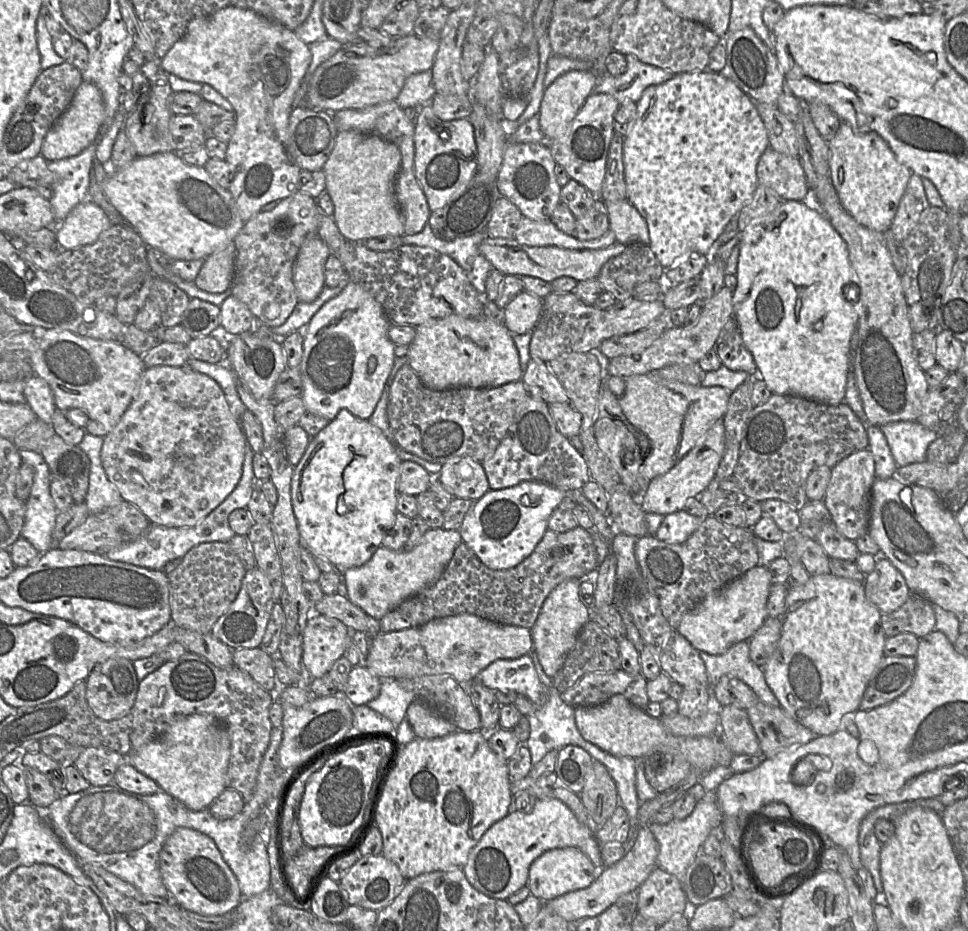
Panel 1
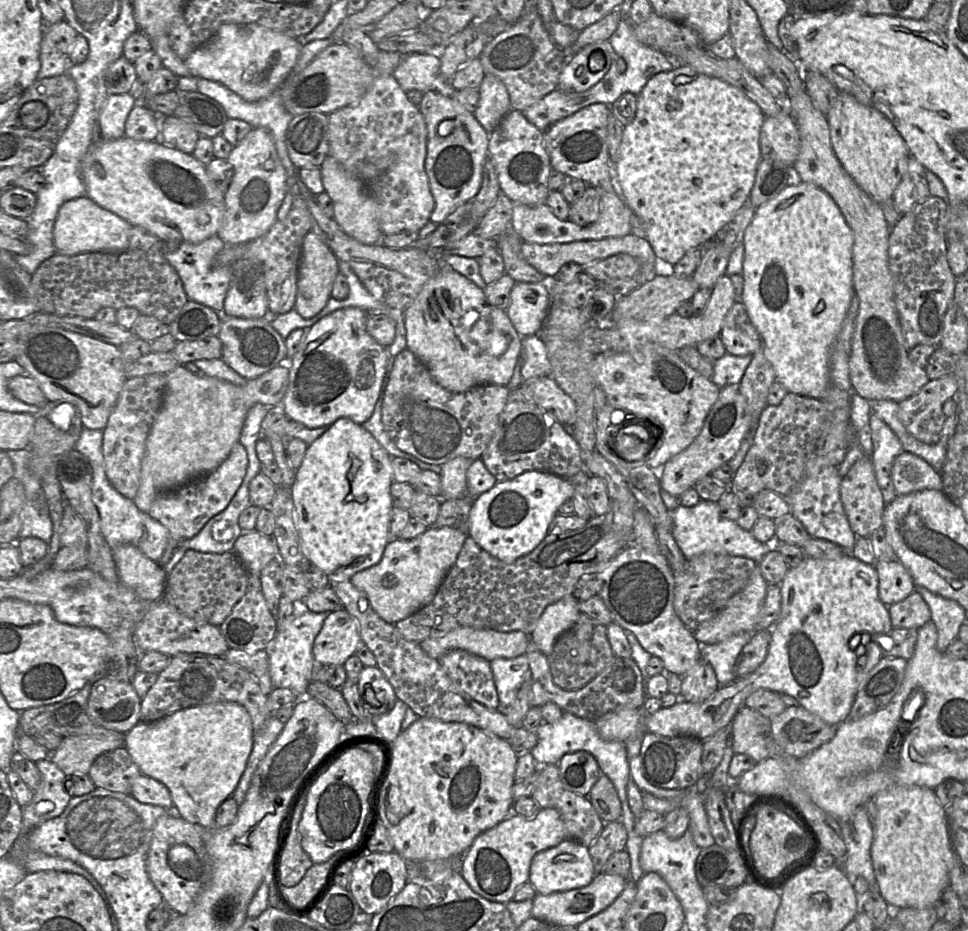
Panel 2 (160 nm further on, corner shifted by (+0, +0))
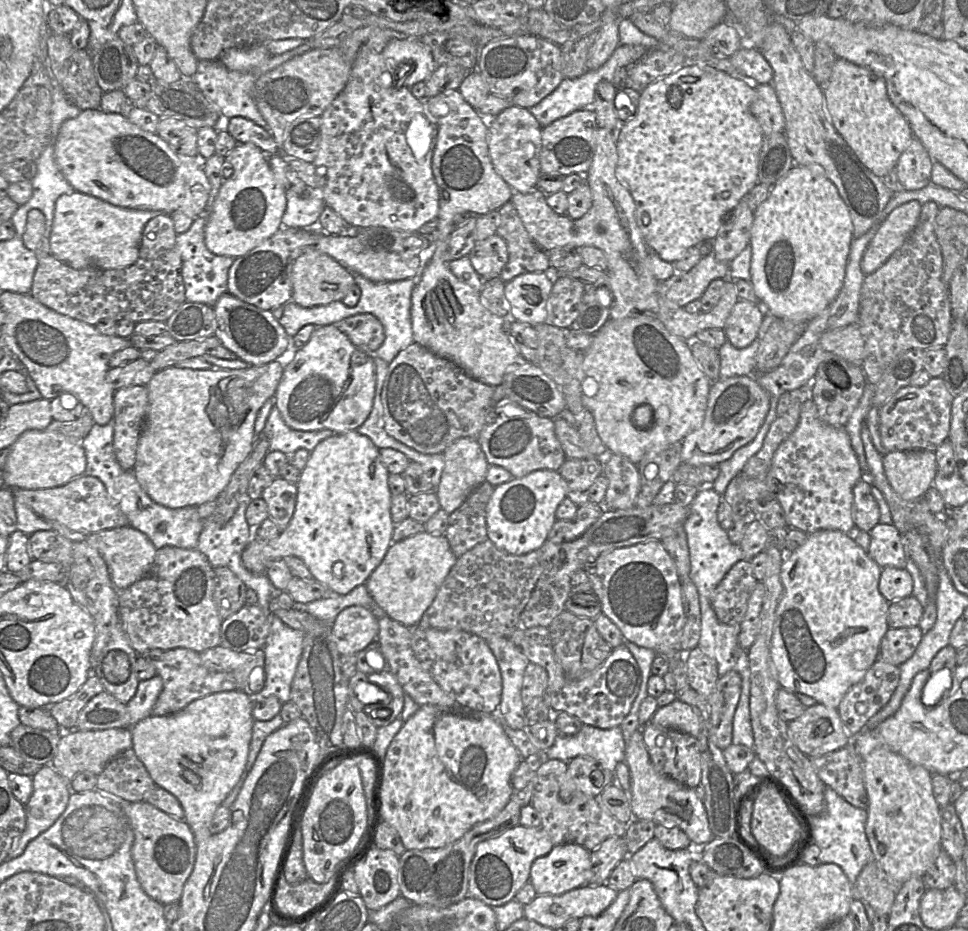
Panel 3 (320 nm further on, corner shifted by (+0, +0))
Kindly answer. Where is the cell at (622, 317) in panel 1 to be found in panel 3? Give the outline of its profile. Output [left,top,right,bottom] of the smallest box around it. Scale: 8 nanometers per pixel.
[658,251,729,308]

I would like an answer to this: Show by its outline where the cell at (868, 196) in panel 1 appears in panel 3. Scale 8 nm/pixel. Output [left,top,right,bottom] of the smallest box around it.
[823,58,914,178]

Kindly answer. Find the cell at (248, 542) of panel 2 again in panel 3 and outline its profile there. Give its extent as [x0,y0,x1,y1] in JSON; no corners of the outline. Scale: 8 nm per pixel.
[242,430,395,595]

